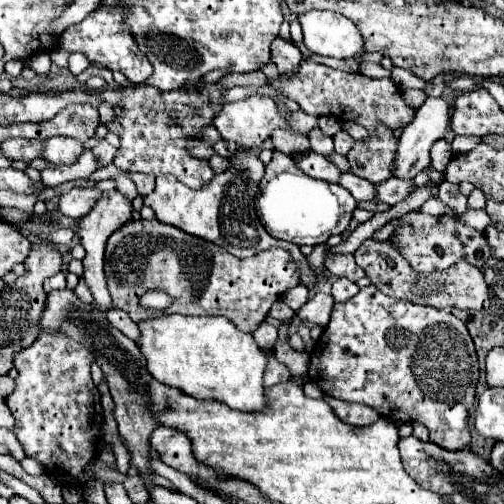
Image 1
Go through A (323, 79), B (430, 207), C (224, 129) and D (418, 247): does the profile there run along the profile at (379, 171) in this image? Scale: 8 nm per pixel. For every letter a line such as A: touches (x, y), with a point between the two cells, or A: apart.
A: touches (385, 124)
B: apart
C: apart
D: apart

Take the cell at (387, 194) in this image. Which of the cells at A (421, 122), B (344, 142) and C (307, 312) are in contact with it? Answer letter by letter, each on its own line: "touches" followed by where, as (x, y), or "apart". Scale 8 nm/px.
A: touches (401, 177)
B: apart
C: apart

